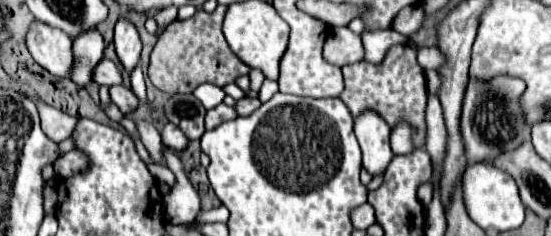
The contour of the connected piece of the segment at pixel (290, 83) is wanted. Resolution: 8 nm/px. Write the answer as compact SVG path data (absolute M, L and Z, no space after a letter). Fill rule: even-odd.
M293 16L291 18L291 38L289 48L281 60L281 76L279 76L279 92L295 94L295 96L309 96L309 98L329 98L339 96L343 90L343 76L341 68L323 60L321 50L325 38L329 34L329 26L313 16Z

